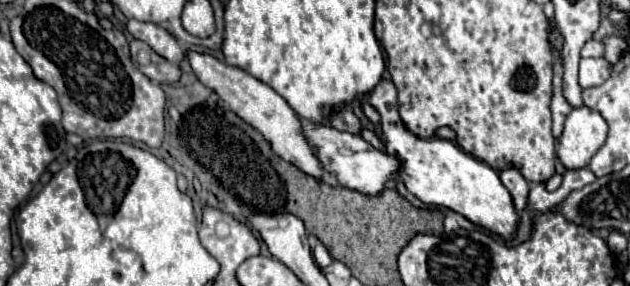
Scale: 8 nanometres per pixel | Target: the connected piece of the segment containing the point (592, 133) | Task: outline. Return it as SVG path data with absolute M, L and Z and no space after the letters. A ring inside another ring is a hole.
M588 106L572 108L556 146L560 162L568 170L588 166L590 158L606 142L606 136L608 136L608 124L604 122L600 112L588 110Z

